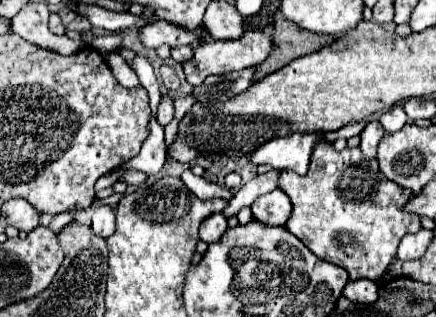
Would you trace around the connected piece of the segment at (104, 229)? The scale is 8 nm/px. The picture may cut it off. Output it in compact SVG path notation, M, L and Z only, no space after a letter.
M99 206L93 212L93 232L101 238L109 238L115 232L115 212L109 206Z

